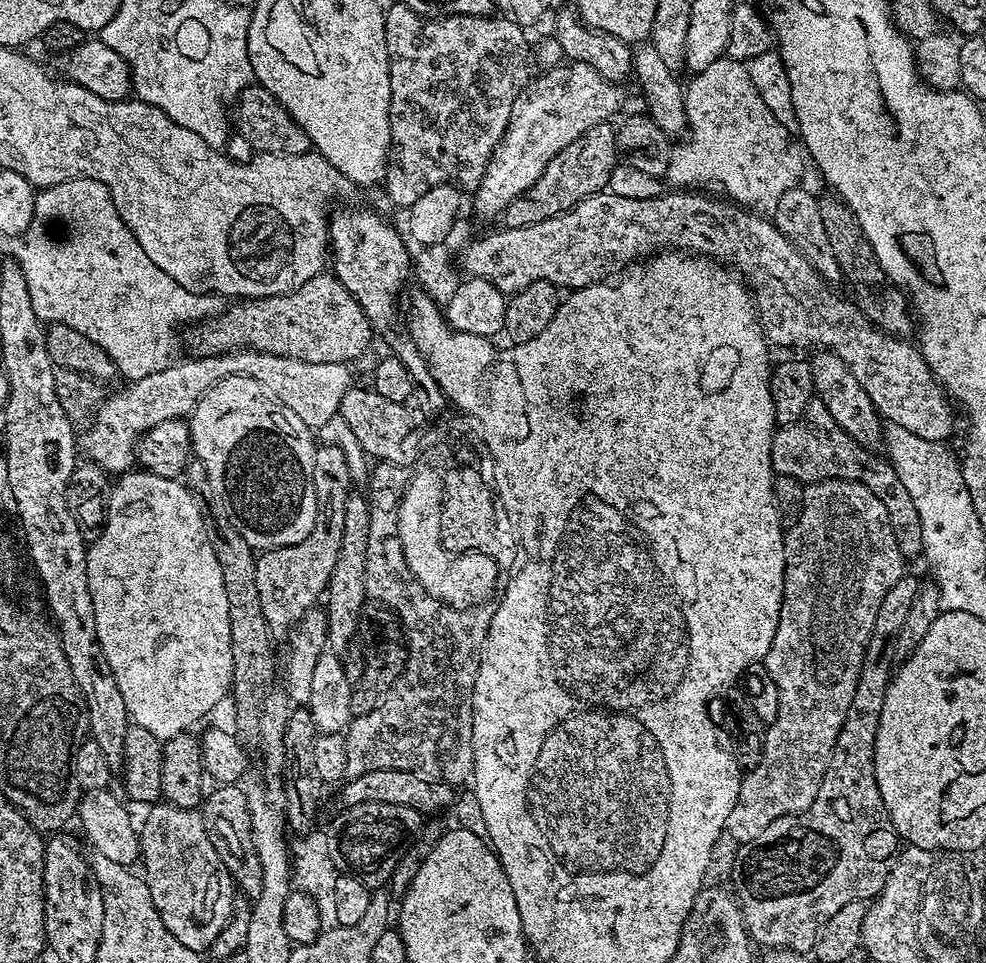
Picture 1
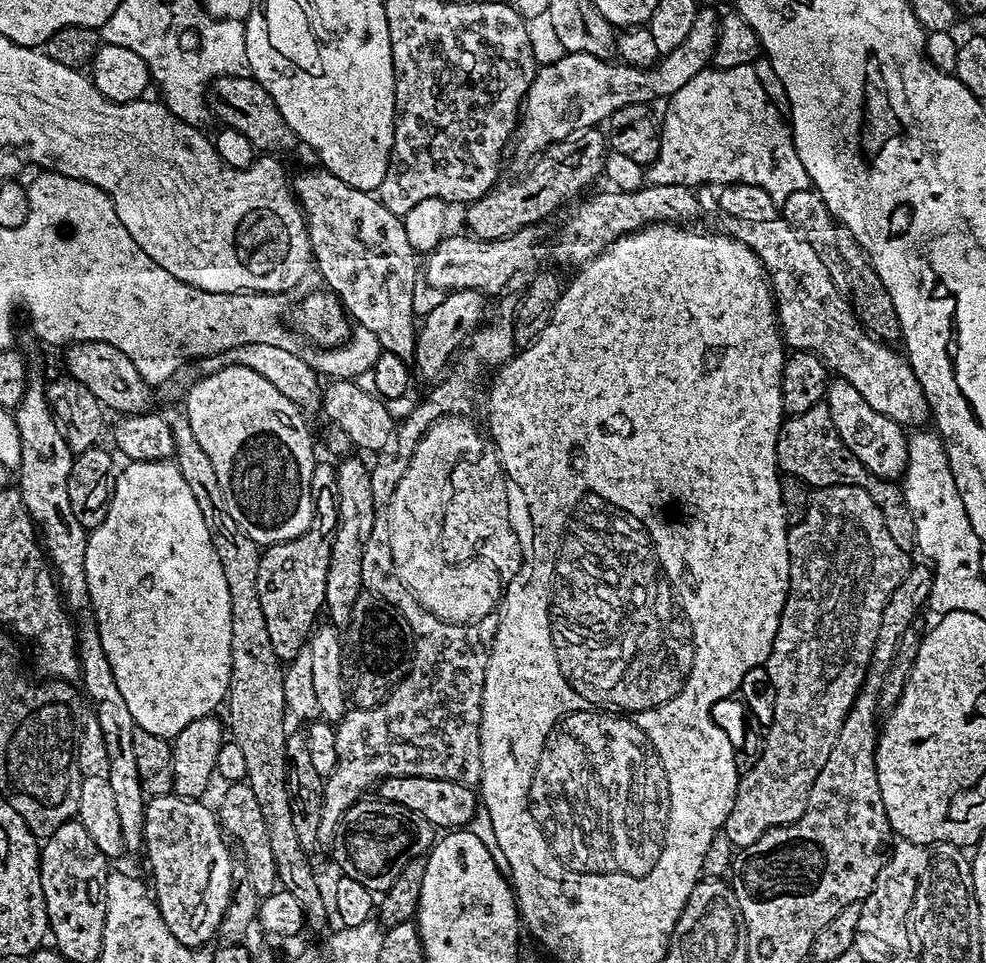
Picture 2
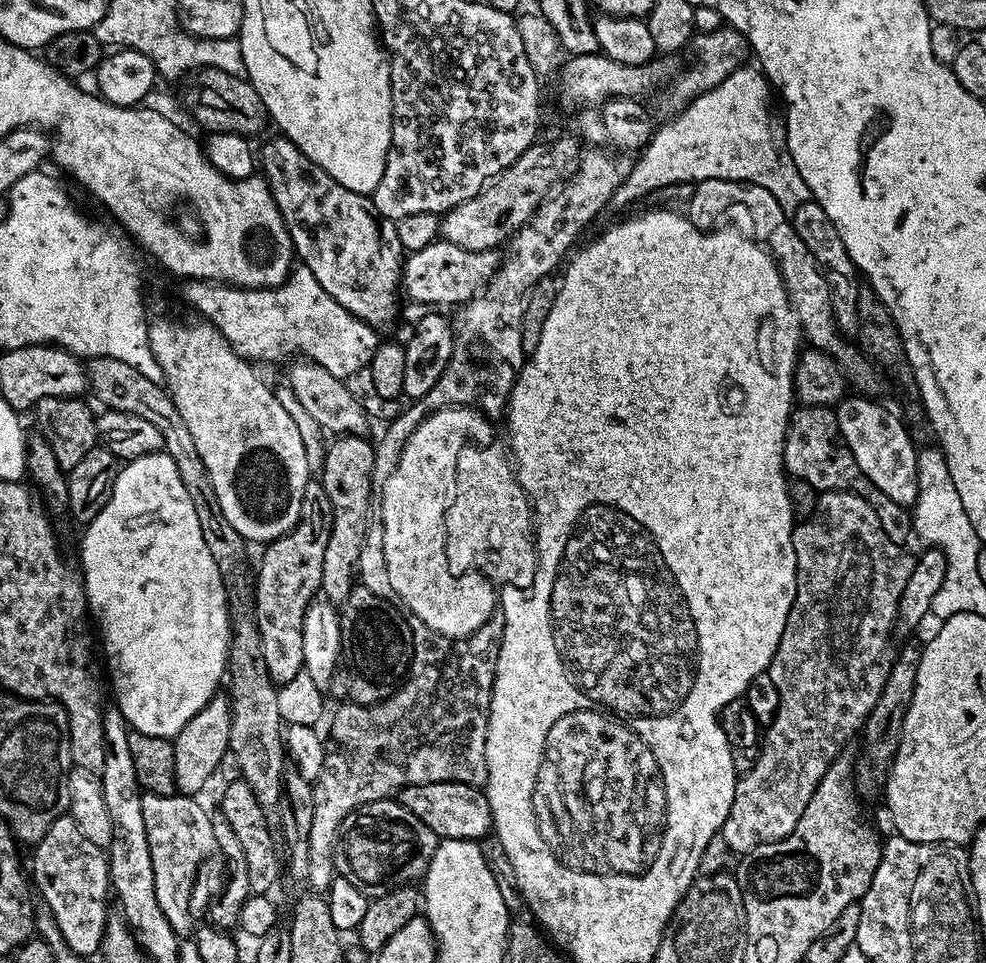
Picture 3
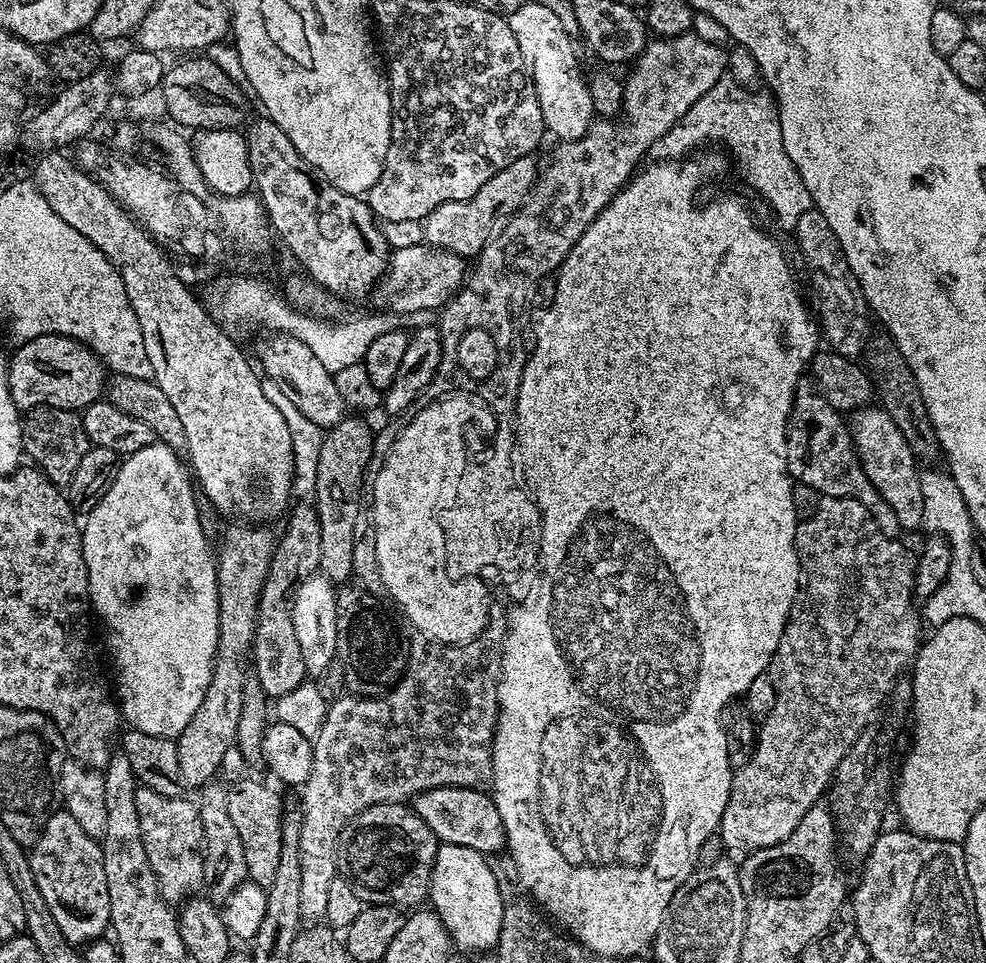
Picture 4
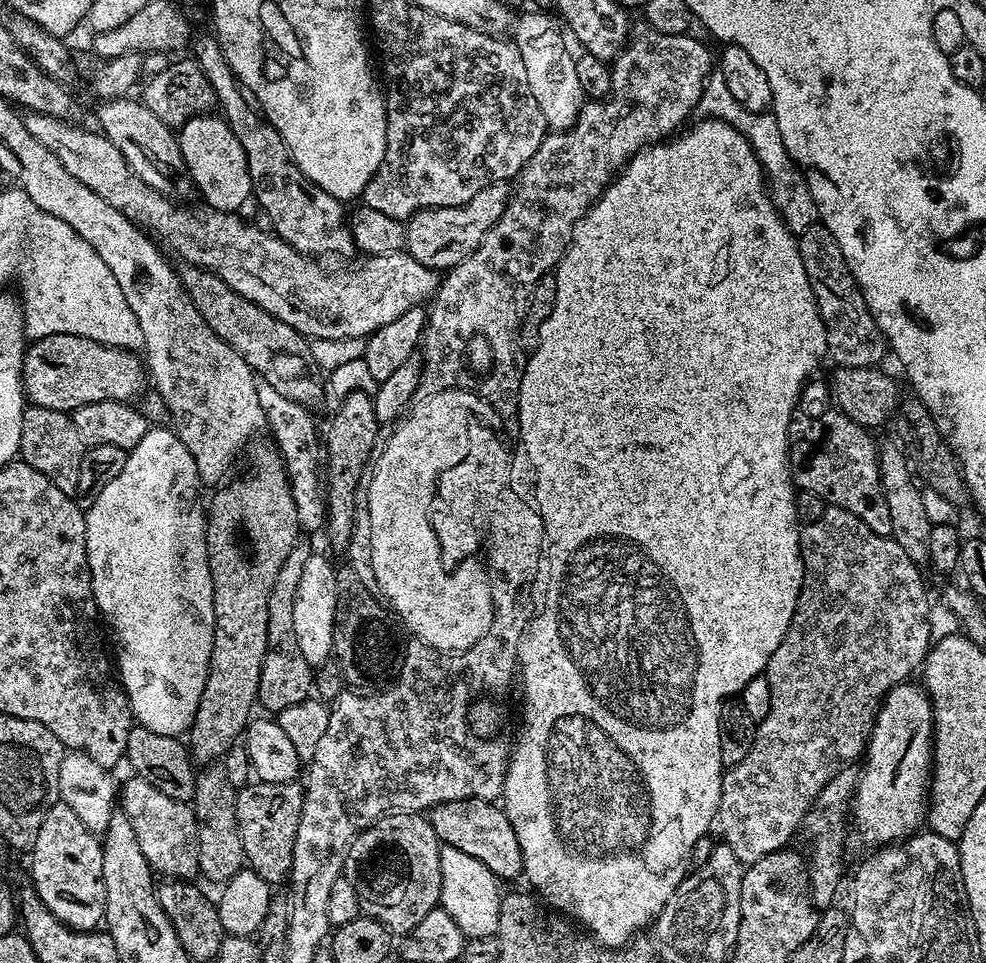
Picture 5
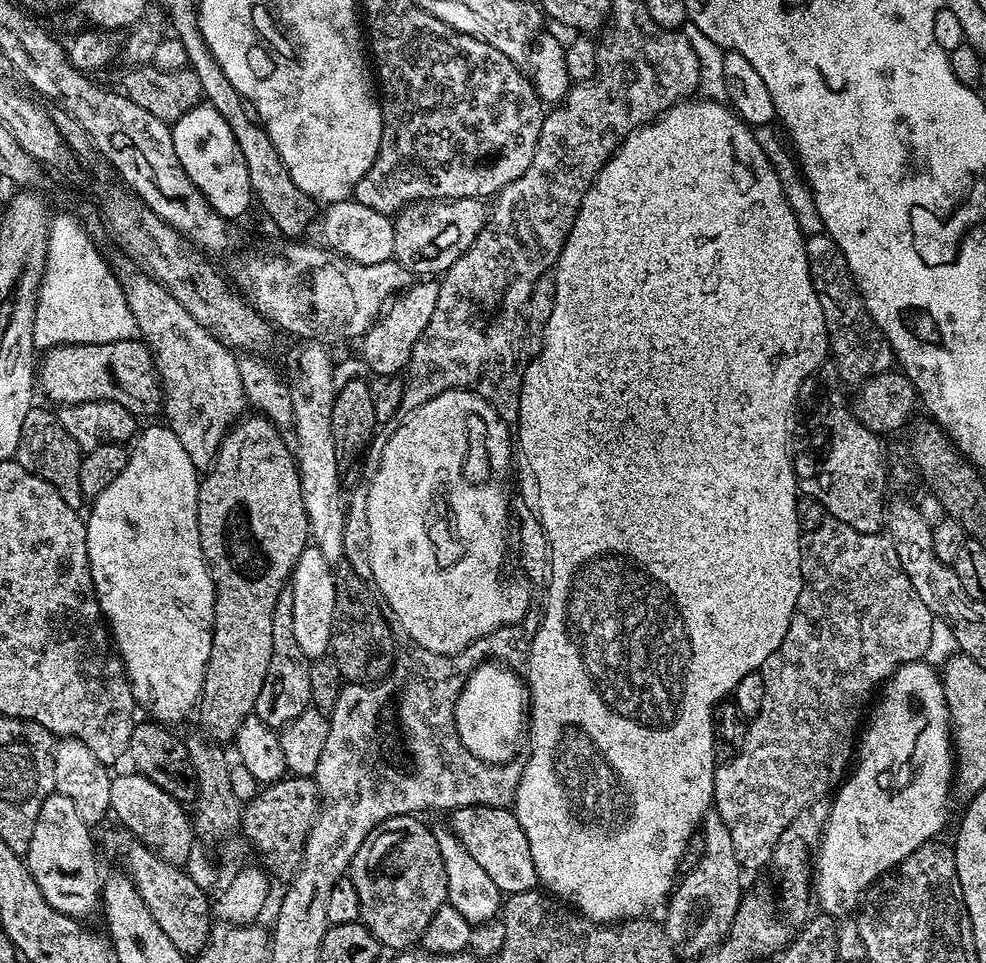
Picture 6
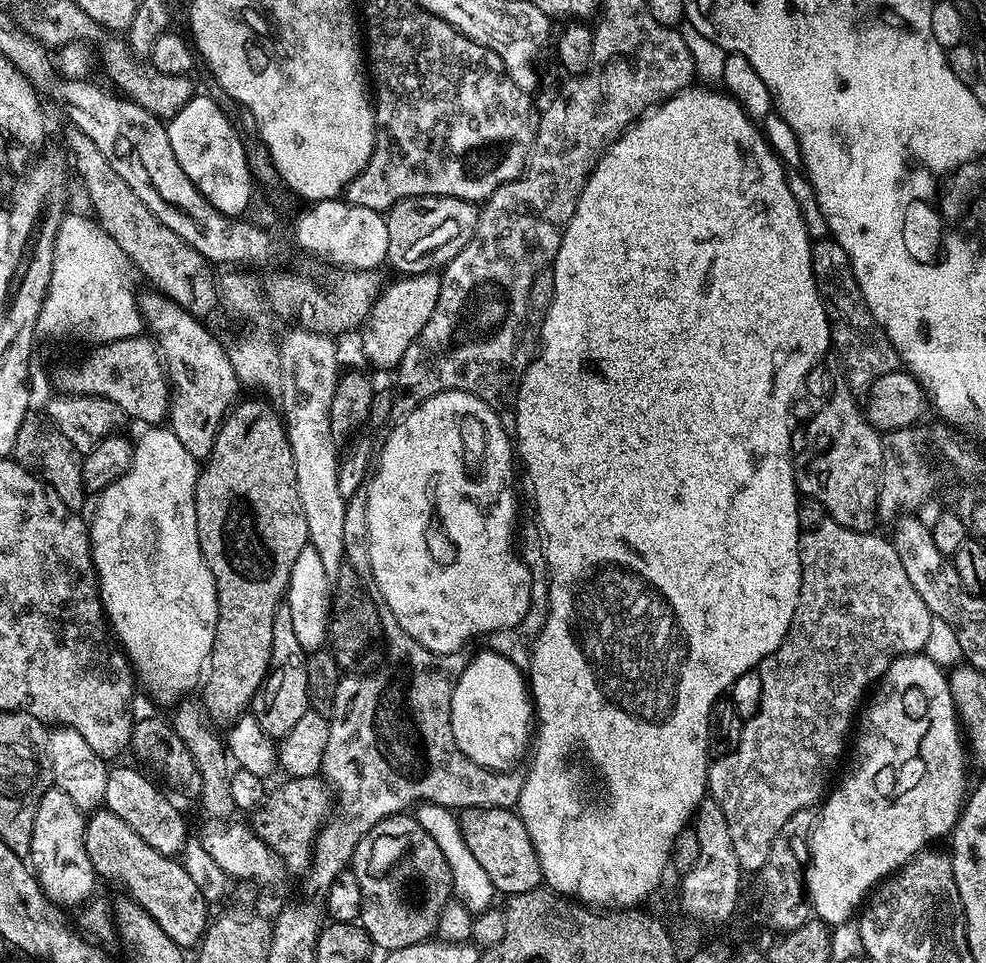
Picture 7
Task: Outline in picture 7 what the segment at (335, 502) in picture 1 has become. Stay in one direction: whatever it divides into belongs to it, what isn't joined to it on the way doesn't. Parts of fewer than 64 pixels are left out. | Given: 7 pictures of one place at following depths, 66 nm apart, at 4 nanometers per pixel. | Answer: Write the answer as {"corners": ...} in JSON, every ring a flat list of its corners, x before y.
{"corners":[[282,602,274,614,274,634,270,642,270,662,268,673,256,697,250,705,251,715,255,716,258,726,265,735,271,738,283,738,294,730,298,718,309,712,308,695,306,694,306,662,308,653,302,642,294,635,294,621,290,618,290,606]]}

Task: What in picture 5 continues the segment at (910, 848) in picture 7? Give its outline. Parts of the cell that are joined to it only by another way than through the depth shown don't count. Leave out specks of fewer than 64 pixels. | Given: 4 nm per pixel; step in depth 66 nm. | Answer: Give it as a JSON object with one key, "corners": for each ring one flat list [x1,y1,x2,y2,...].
{"corners":[[912,683,894,686,884,695,884,702,880,705,868,734,866,755,862,760,864,768,859,769,860,781,856,784,856,794,850,805,851,823,856,823,856,828,866,843,876,844,872,846,892,846,903,842,926,820,932,779,932,700,919,683]]}

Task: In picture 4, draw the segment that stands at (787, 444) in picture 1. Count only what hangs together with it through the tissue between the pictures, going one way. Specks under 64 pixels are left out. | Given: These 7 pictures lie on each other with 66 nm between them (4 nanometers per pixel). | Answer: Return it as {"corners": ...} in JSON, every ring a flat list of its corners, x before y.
{"corners":[[797,395,792,405,792,415,788,421,788,475,793,481,806,486,814,486,821,496,837,496,862,502,874,518,878,530,886,538,900,540,902,529,894,510,886,503,886,498,874,490,870,478,860,465,860,456,852,441,852,429,849,421,835,408,831,408,824,397]]}

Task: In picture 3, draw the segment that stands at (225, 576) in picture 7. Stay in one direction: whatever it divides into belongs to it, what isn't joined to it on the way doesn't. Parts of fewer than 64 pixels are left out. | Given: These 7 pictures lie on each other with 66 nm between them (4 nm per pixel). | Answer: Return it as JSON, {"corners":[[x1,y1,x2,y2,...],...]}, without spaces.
{"corners":[[217,694,210,698,210,702,206,706,202,706,202,710,198,710,198,714,194,714,194,718,190,718,190,722,186,722,186,726,182,726,182,730,172,740,172,749,174,750,174,782,179,795,199,797,200,791,208,784,208,779,217,775,220,763,225,754,230,750,228,743,230,742,230,722,232,721,232,705,229,697,223,694]]}

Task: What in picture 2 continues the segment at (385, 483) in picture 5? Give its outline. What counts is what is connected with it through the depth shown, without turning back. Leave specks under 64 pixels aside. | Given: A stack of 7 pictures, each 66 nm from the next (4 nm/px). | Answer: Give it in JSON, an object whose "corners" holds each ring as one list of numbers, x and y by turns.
{"corners":[[464,414,441,416,435,424,428,427,422,442,418,442,410,458,410,466,402,482,398,482,394,494,388,499,387,510,387,528,390,530,388,545,392,551,392,567,400,581,415,594,417,602,430,614,451,624,465,626,480,622,476,620,490,615,492,611,495,613,502,600,502,581,494,566,490,566,485,560,469,560,466,566,453,566,446,563,440,549,444,507,447,506,452,493,451,472,455,470,460,460,483,456,486,452,485,437,482,432,480,437,479,430,468,419,469,417]]}

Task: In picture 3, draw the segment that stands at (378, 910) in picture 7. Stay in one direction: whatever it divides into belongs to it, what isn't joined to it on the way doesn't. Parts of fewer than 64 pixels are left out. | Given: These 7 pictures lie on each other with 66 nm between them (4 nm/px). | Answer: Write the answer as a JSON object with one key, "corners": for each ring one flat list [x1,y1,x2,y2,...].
{"corners":[[399,799,375,800,369,804,363,804,360,808,355,808,340,823,340,829,336,835,336,845,332,847,336,875,346,878,346,882,358,886,358,890,362,890,362,894,375,898,395,888,402,888,419,881,428,871,428,864,432,860,437,843,438,838,434,834,434,830,430,830,430,826,426,826,426,822,414,818,414,814,410,814,410,810,406,810,400,805]]}

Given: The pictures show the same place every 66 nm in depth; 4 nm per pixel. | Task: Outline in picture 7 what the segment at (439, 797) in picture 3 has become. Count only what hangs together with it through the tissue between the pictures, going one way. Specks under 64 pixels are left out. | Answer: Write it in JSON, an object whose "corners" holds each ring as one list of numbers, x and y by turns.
{"corners":[[465,808,459,813,462,838,466,838,466,846,474,853,474,859,486,870,490,882,494,882,497,893,513,896,522,894,526,890,541,887,544,875,538,862,538,854,534,850,534,842,530,834,526,834,526,826,521,822,519,815,510,808]]}

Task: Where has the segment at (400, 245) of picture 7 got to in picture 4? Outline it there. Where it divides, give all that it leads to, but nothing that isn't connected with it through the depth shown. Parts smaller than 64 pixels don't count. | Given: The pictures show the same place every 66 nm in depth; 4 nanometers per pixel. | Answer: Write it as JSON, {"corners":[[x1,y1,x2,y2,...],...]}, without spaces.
{"corners":[[532,154,518,158,510,162,510,166,494,174,494,178,490,178,490,182,486,182,482,190,478,190,478,194,474,194,470,199,446,202,435,208,422,221,423,239,431,247,441,248,443,252,454,252,465,258,479,256,480,251,488,245,488,241,495,238,508,225,508,219,524,205,524,199,528,197,532,185,536,183,538,175,536,158]]}

